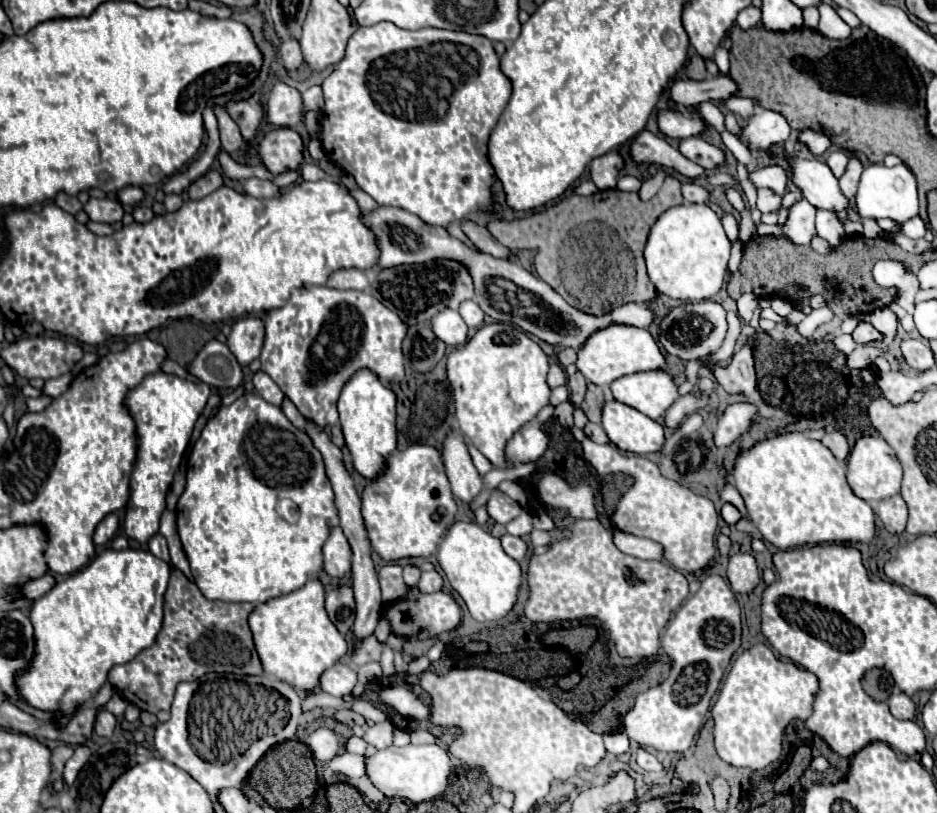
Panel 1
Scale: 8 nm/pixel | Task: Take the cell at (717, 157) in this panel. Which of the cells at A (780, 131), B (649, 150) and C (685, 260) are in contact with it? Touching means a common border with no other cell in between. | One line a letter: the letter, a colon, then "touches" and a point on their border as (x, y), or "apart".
A: apart
B: touches (691, 160)
C: apart

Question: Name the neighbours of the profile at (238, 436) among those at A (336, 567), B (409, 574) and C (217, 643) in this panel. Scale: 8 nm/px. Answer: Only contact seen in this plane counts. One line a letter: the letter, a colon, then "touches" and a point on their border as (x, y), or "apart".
A: touches (324, 543)
B: apart
C: touches (219, 600)

